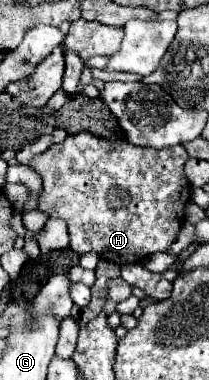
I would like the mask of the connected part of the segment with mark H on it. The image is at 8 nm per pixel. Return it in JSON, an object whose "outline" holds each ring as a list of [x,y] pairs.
{"outline":[[[92,133],[68,135],[60,149],[50,147],[42,155],[36,155],[30,163],[30,167],[34,167],[44,181],[38,209],[68,223],[70,247],[78,255],[94,251],[102,259],[116,265],[136,263],[148,255],[168,251],[176,241],[184,221],[184,207],[192,197],[192,187],[182,171],[186,159],[188,153],[182,145],[170,149],[152,149],[132,145],[124,139],[102,139]]]}

